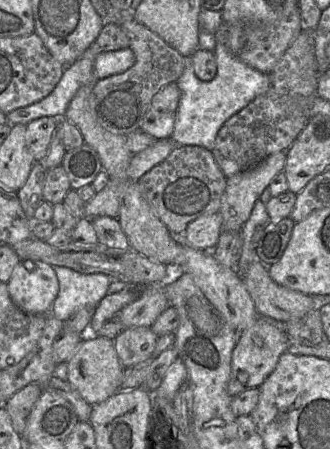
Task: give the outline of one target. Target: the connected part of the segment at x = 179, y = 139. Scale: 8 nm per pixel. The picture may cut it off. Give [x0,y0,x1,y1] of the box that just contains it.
[171,42,269,151]

